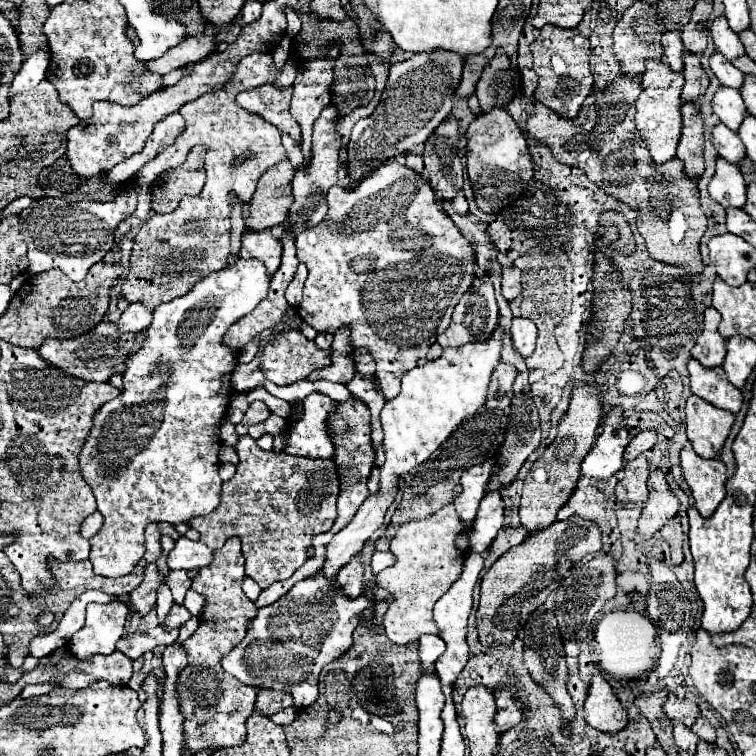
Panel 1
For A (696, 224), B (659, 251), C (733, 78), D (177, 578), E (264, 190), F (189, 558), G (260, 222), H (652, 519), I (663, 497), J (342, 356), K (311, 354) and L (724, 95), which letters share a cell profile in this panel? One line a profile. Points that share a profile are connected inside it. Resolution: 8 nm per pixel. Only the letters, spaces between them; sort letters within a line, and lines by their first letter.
A B
C
D
E G
F
H I
J
K
L

